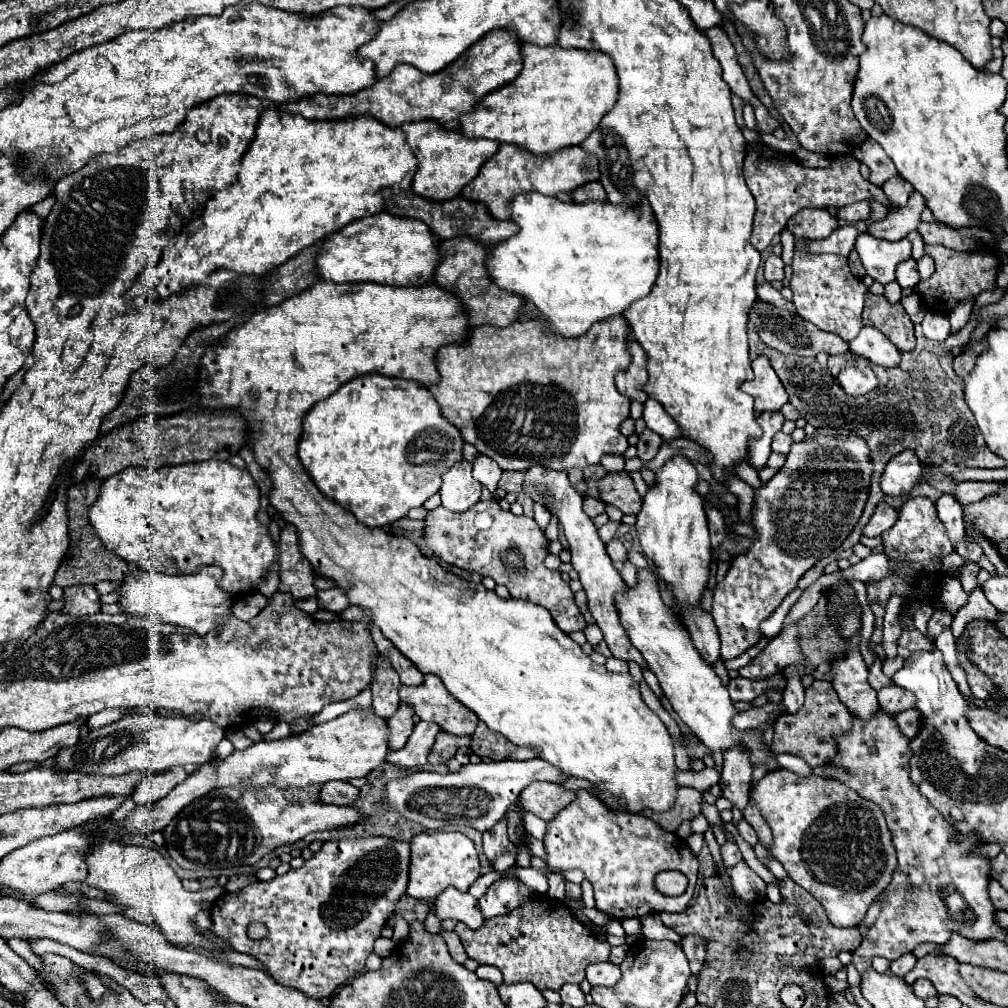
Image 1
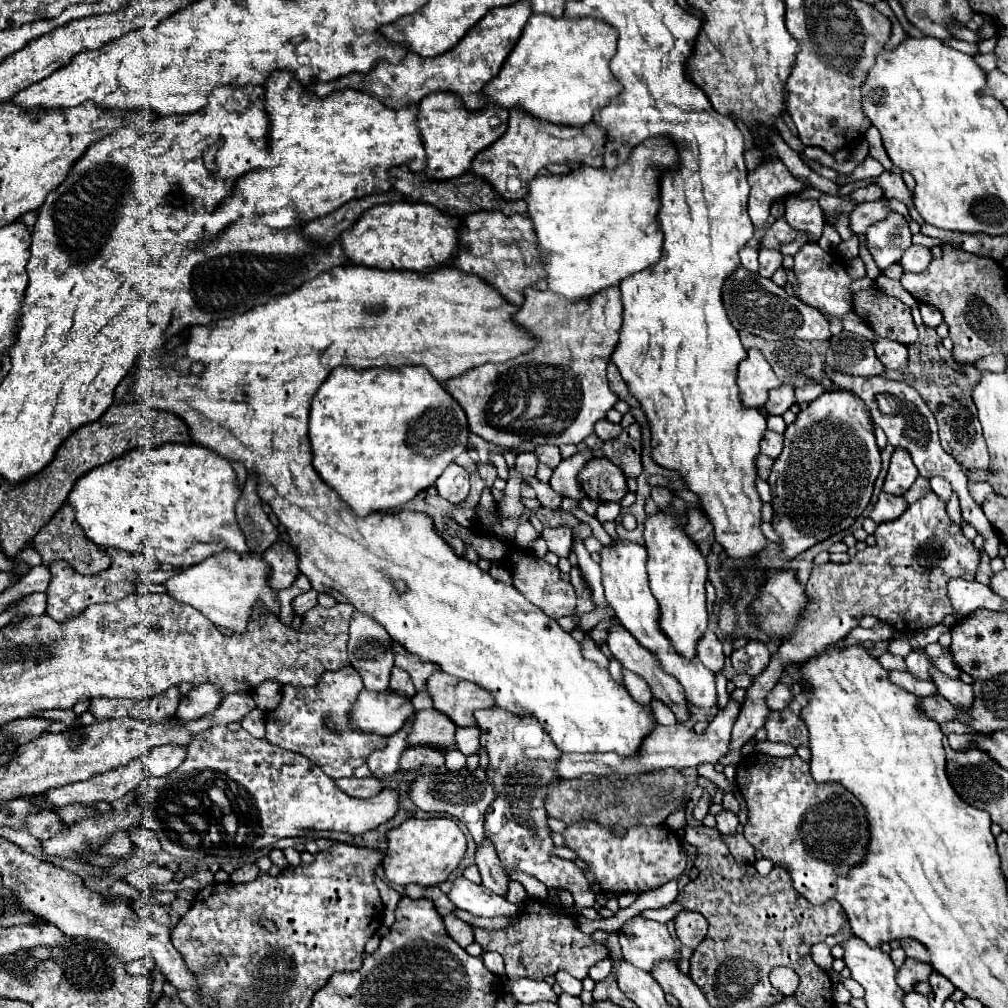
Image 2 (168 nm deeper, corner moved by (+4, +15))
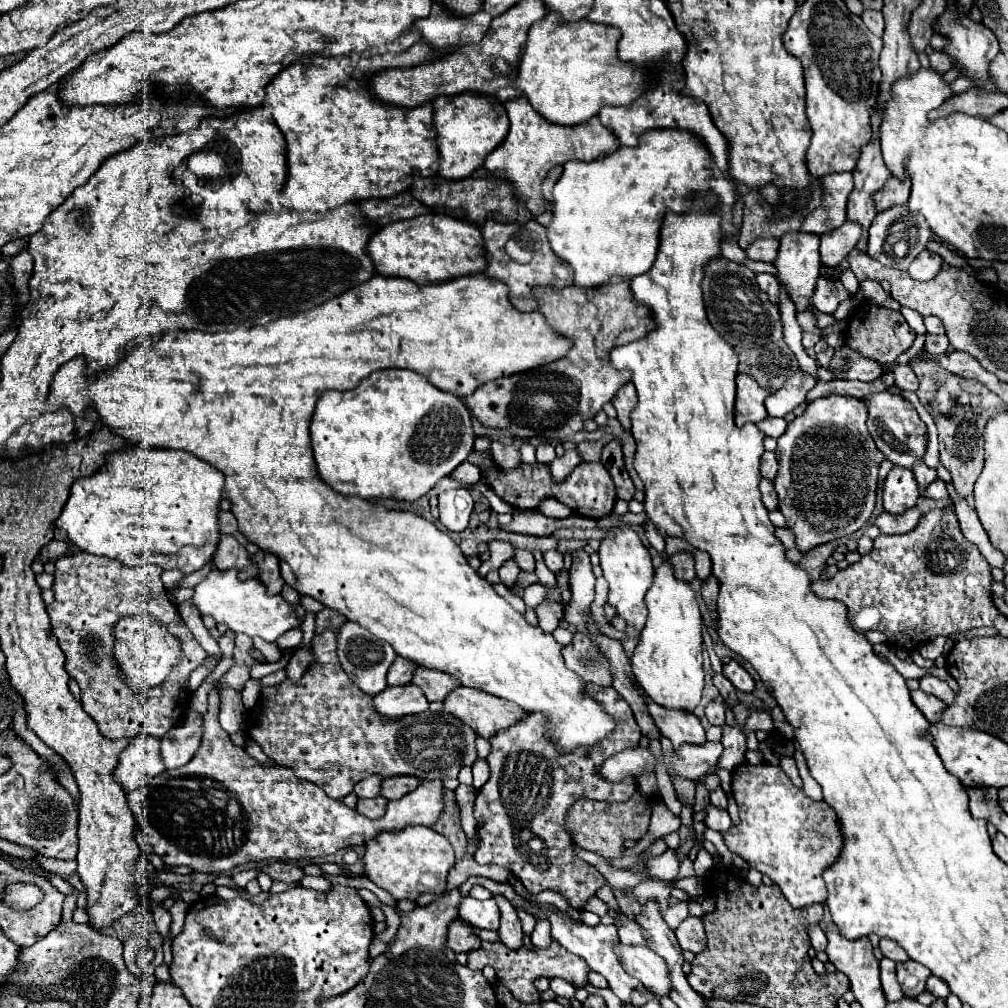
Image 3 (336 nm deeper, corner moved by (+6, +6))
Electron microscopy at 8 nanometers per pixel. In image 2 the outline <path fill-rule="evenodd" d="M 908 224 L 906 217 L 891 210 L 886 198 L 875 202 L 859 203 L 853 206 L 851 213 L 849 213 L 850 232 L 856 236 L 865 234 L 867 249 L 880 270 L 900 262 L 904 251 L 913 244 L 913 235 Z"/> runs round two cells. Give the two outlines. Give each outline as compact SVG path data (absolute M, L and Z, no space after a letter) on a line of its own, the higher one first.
M886 198L853 206L851 213L849 213L850 232L856 236L865 234L870 225L885 219L890 210Z
M890 210L885 219L868 227L866 246L880 270L900 262L904 251L913 244L908 224L906 217Z

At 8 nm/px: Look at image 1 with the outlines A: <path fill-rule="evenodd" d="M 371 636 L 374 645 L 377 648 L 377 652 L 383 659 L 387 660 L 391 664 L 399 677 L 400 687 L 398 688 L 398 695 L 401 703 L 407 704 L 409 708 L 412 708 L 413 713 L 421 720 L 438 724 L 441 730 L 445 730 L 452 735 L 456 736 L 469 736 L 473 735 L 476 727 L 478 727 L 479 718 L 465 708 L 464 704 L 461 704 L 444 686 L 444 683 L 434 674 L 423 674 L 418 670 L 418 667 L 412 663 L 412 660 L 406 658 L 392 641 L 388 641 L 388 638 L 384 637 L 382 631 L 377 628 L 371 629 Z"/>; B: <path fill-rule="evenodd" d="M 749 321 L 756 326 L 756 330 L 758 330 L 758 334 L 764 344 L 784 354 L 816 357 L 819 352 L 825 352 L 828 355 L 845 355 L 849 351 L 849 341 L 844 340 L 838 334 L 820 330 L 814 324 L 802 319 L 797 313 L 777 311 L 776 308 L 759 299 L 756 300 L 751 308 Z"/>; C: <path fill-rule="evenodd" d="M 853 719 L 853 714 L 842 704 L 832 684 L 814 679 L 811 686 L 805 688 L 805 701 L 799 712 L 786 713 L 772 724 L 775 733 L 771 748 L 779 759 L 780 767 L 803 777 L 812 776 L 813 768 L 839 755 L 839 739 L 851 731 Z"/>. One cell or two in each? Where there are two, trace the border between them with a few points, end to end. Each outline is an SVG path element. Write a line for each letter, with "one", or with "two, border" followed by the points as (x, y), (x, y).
A: two, border (423, 674), (422, 681), (419, 684), (401, 684)
B: one
C: two, border (777, 755), (783, 752), (799, 755), (812, 768)

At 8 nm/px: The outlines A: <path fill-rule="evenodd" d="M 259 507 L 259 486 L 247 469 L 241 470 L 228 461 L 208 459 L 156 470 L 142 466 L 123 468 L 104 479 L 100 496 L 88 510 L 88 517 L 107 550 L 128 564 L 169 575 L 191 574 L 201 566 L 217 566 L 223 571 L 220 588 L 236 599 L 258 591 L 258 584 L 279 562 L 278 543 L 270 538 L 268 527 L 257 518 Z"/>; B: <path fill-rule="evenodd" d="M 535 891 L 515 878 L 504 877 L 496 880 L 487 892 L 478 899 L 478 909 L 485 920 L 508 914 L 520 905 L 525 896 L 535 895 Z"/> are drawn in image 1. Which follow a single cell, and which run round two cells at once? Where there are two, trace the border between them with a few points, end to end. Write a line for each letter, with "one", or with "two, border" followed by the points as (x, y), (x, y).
A: one
B: one

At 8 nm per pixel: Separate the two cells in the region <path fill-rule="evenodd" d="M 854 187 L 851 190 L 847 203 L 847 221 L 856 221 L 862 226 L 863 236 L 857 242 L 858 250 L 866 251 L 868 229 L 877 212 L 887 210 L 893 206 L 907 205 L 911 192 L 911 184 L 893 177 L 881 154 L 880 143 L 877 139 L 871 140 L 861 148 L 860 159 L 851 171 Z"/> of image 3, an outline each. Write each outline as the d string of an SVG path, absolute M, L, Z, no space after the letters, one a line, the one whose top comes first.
M871 140L861 148L860 159L851 171L854 187L847 203L847 221L856 221L862 226L863 236L857 242L858 250L866 251L868 229L877 214L873 194L893 177L881 154L880 143Z
M890 177L881 190L873 194L873 201L877 212L887 210L893 206L907 205L910 197L911 184Z

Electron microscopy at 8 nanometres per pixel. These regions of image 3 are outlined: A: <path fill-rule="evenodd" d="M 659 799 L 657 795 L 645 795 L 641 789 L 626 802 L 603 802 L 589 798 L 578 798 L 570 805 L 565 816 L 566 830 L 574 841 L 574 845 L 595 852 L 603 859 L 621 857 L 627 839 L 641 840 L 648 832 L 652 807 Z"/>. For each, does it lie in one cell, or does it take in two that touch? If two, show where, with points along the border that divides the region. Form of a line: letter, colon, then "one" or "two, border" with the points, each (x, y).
A: one

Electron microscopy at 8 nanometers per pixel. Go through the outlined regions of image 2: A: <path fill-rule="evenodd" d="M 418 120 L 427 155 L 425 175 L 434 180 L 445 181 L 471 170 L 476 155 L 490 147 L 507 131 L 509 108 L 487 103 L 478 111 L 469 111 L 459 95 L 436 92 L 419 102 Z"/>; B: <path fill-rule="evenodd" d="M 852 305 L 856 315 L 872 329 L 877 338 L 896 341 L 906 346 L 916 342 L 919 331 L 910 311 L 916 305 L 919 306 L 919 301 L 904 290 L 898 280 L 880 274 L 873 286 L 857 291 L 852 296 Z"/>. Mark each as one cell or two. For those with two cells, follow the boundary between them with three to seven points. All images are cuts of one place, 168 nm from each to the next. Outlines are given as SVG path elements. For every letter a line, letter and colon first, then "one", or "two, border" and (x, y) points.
A: one
B: two, border (874, 285), (882, 292), (895, 296), (910, 308)

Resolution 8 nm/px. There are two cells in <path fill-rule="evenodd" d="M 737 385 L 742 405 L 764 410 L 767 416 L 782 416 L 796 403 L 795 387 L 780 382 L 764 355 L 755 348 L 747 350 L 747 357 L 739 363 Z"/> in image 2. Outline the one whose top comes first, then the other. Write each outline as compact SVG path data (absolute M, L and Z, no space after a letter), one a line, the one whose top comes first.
M758 349L747 350L737 373L740 402L744 407L763 410L768 392L782 384Z
M782 384L780 387L775 387L775 389L771 389L770 392L768 392L763 410L767 416L782 416L785 411L790 410L790 407L792 407L794 403L796 403L795 387Z

